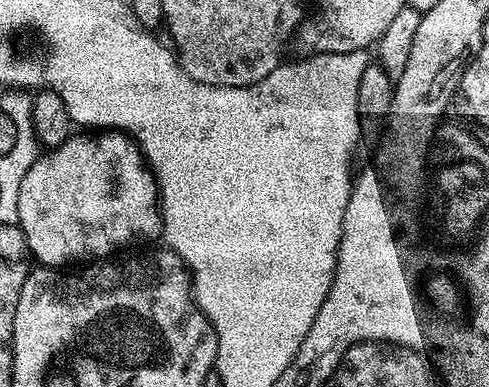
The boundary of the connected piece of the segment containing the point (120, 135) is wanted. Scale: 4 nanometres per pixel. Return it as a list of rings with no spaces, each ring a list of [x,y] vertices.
[[[97,130],[92,134],[85,134],[89,136],[80,136],[80,134],[74,134],[70,136],[67,142],[63,142],[58,148],[48,149],[44,154],[38,155],[37,161],[31,166],[31,170],[27,170],[27,175],[23,178],[23,187],[19,190],[19,218],[17,224],[23,230],[23,234],[27,238],[27,246],[29,247],[30,257],[38,265],[51,263],[52,265],[60,265],[65,261],[65,257],[69,256],[90,256],[90,254],[104,254],[109,252],[109,248],[117,248],[117,244],[125,244],[125,240],[137,240],[137,236],[153,236],[153,232],[163,232],[163,221],[161,219],[161,206],[160,204],[153,208],[153,201],[159,198],[157,191],[157,180],[153,177],[153,169],[149,167],[145,156],[141,153],[141,148],[137,144],[137,141],[132,136],[120,131],[120,130]]]

